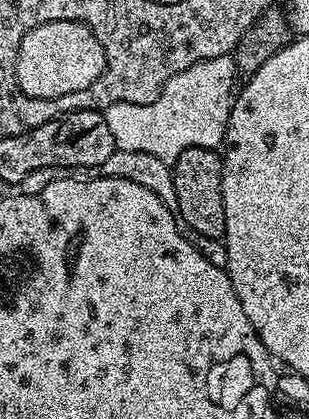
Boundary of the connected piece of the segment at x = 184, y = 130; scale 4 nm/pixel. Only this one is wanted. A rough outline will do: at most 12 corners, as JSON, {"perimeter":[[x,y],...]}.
{"perimeter":[[232,56],[171,76],[154,102],[103,109],[117,148],[176,160],[219,149]]}

